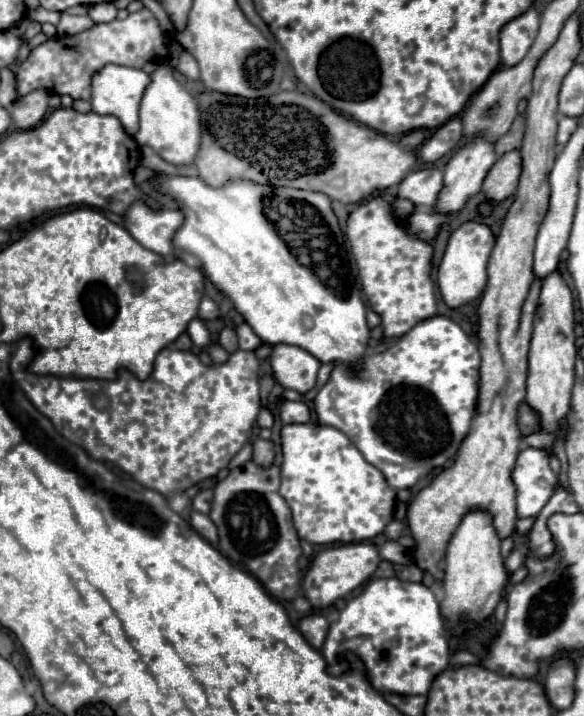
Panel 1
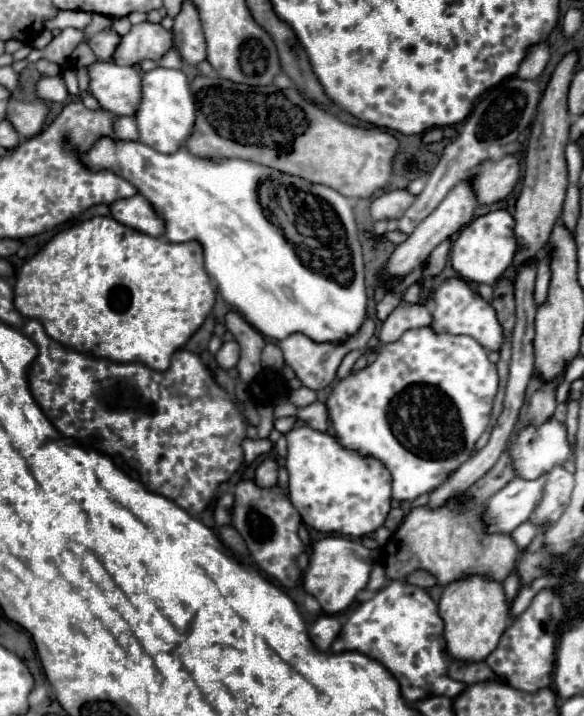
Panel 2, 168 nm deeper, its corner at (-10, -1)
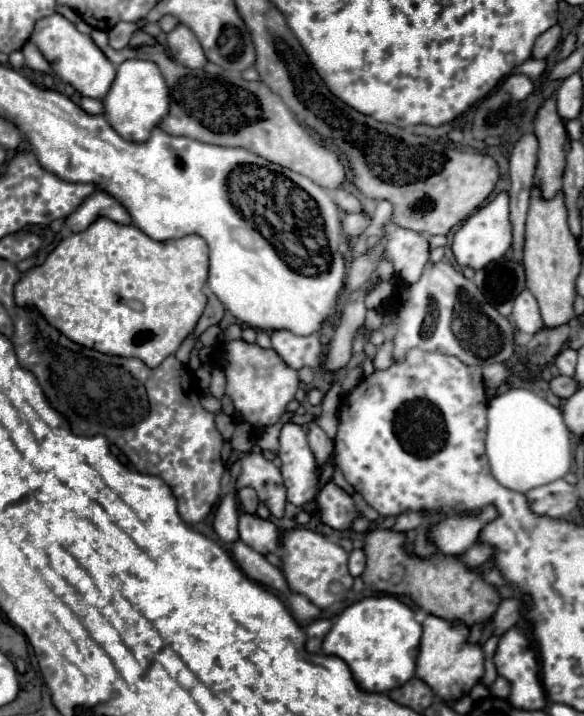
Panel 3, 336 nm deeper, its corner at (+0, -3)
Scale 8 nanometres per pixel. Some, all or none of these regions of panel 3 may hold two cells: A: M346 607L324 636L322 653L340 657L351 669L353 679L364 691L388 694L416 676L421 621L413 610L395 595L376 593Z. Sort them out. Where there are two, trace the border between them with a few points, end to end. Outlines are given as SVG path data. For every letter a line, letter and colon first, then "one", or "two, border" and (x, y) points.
A: one

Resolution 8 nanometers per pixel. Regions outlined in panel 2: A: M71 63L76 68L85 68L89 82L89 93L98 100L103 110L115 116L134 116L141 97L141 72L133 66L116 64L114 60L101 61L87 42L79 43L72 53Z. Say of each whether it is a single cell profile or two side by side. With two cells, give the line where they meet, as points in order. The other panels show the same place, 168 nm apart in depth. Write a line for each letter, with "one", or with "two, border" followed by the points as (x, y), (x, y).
A: one

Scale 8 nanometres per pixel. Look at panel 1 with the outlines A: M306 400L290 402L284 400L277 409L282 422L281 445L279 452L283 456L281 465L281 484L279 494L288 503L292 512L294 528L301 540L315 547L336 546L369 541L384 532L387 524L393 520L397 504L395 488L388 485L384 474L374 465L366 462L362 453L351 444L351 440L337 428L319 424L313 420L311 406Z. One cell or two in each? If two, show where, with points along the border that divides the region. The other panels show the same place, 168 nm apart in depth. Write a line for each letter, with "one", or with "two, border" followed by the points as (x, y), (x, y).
A: two, border (312, 420), (297, 422), (283, 425)

